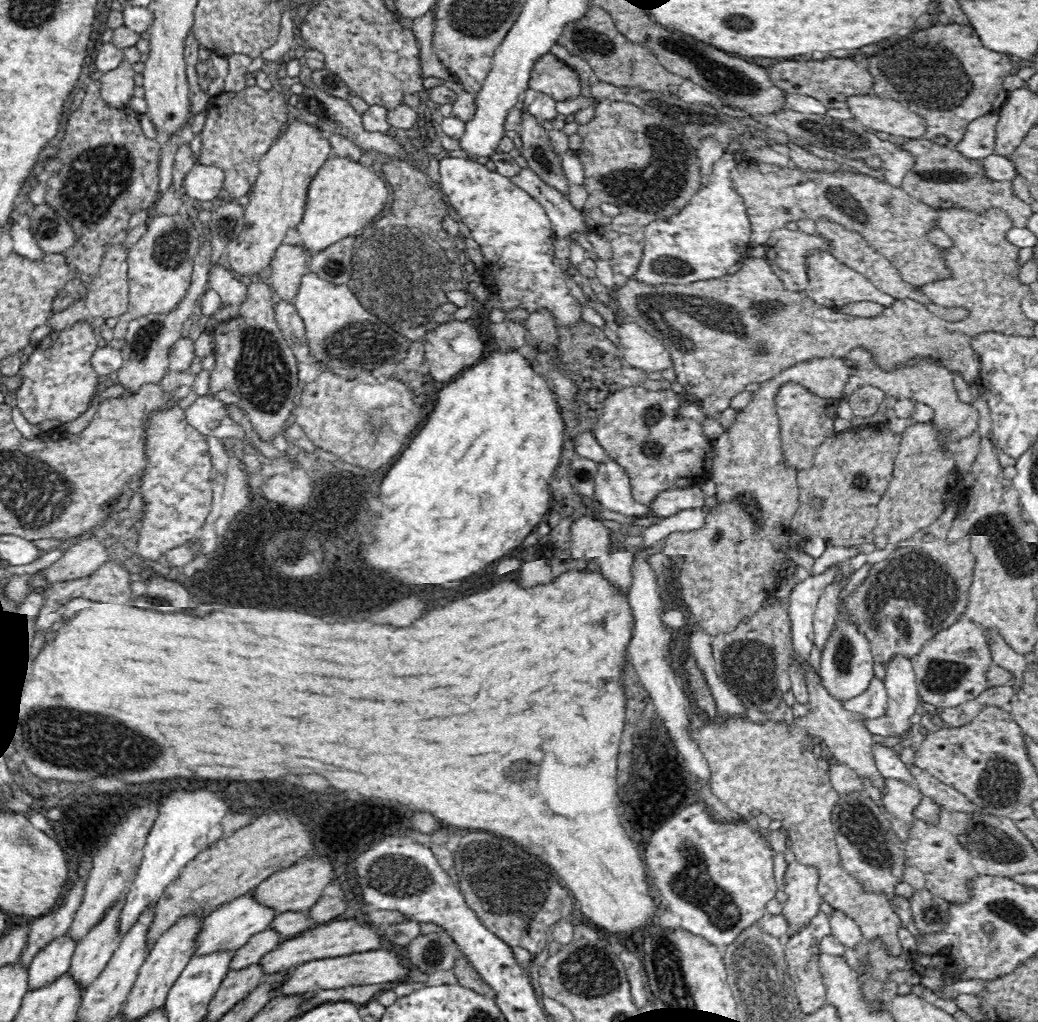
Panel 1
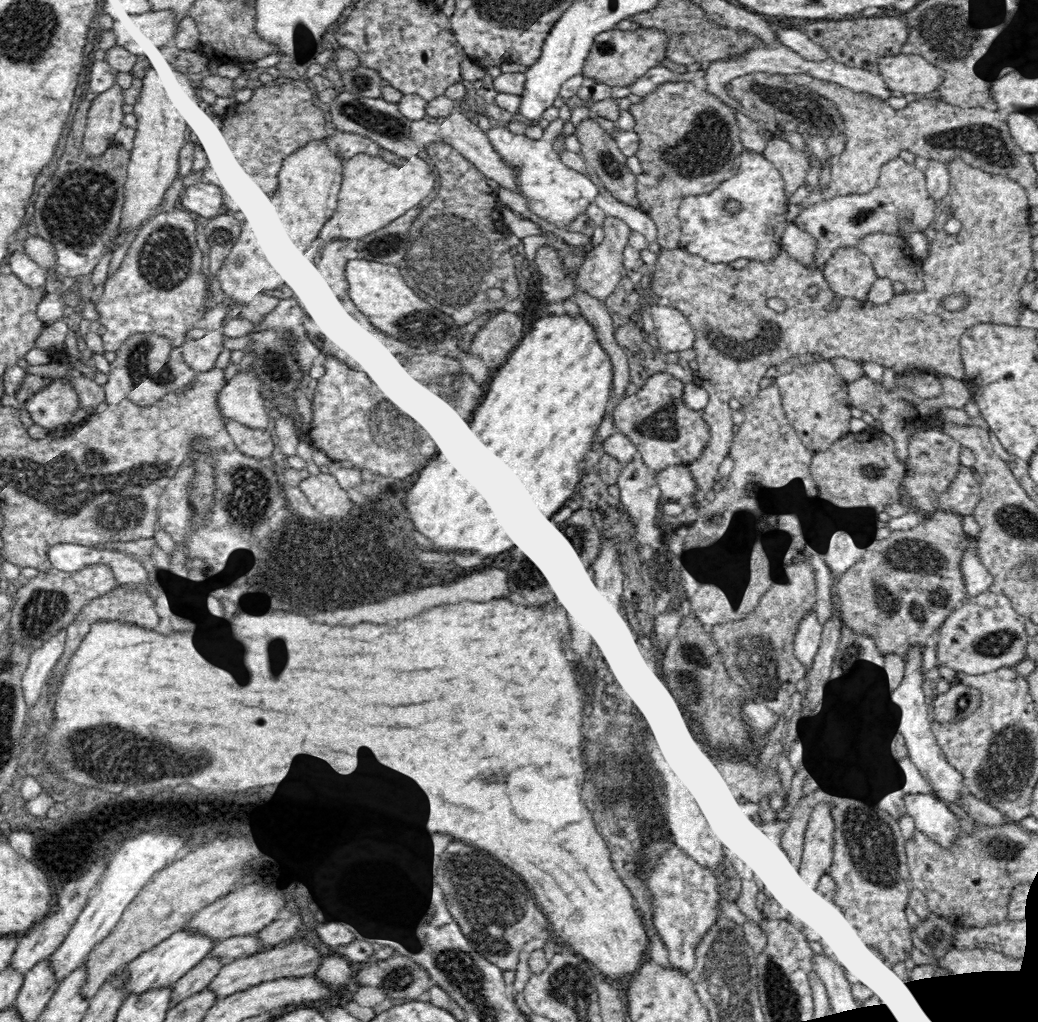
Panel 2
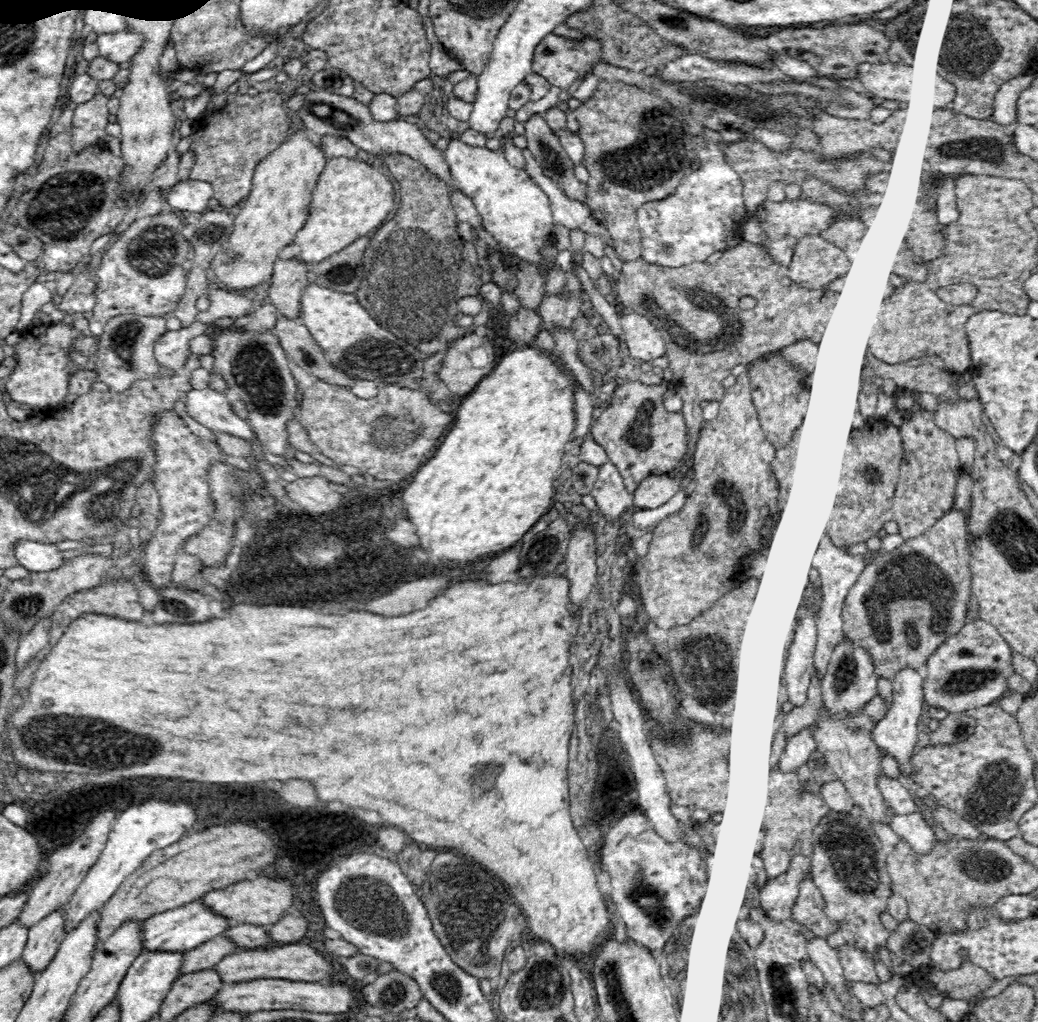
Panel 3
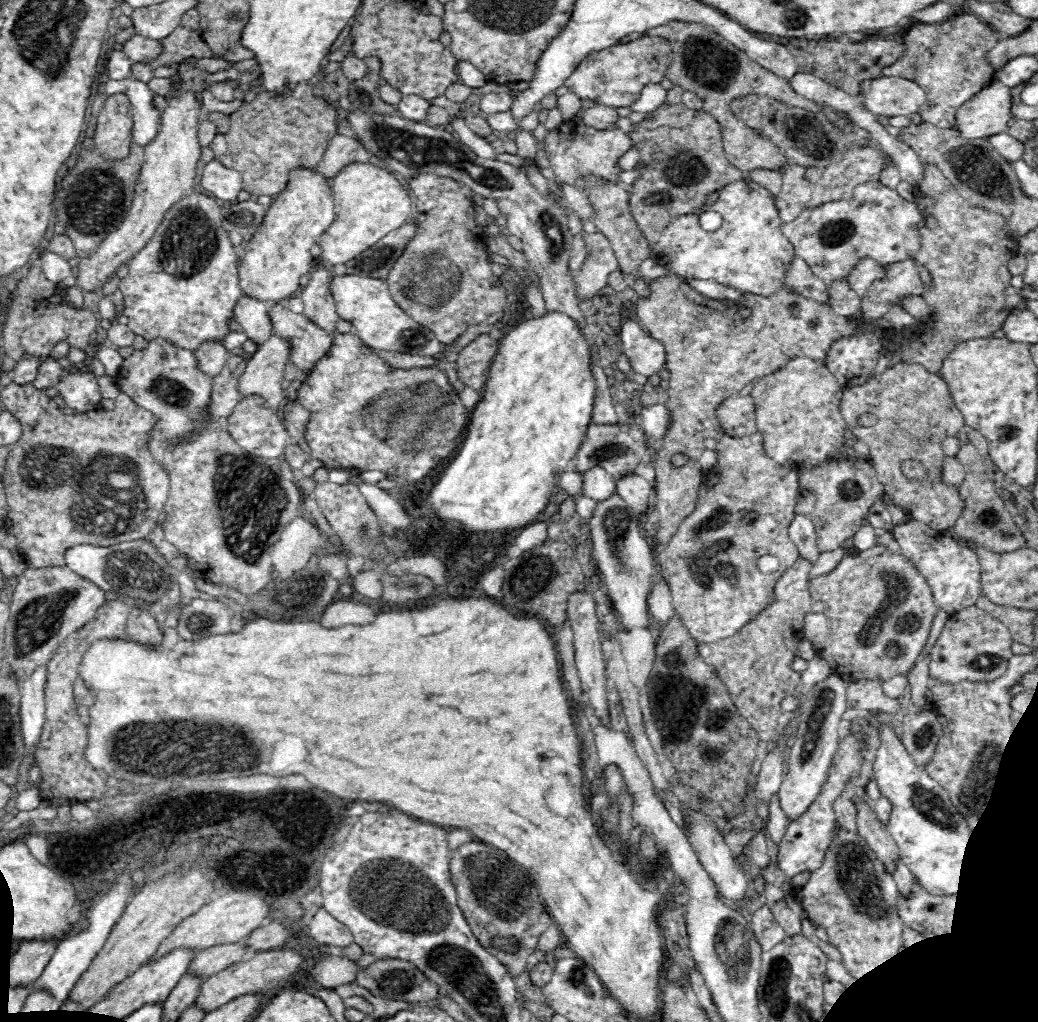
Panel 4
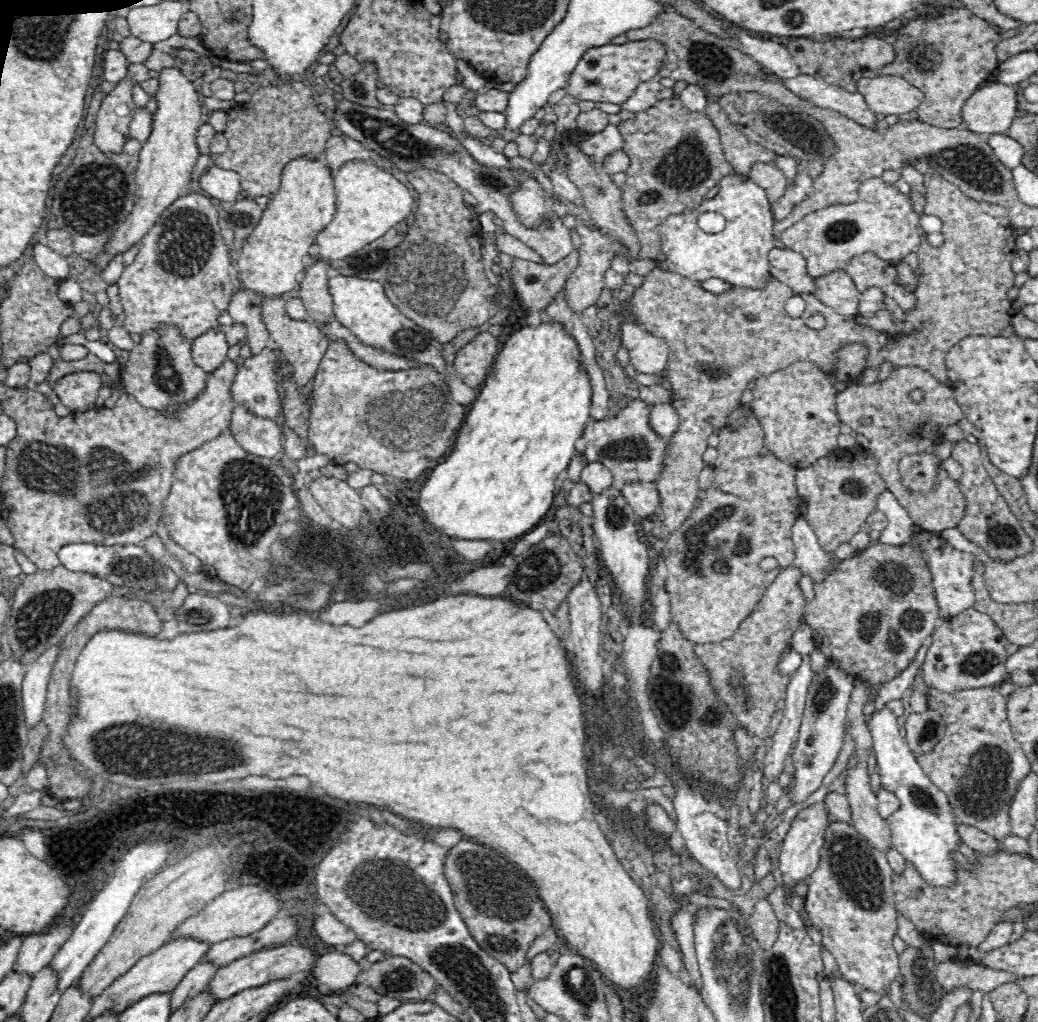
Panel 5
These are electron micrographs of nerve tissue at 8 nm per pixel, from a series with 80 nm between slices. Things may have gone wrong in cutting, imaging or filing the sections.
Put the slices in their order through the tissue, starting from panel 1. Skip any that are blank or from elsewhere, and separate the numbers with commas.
1, 3, 2, 5, 4

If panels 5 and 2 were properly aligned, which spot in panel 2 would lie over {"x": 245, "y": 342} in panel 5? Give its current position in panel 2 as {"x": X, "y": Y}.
{"x": 241, "y": 344}

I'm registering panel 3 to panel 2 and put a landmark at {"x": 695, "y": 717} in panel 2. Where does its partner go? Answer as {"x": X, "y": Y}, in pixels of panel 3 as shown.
{"x": 646, "y": 721}

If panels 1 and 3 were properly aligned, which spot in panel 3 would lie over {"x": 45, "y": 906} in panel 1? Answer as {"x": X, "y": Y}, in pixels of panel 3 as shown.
{"x": 6, "y": 883}

